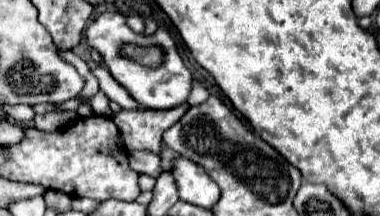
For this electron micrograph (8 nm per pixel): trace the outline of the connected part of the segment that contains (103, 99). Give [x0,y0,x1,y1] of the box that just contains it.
[85,91,111,117]

